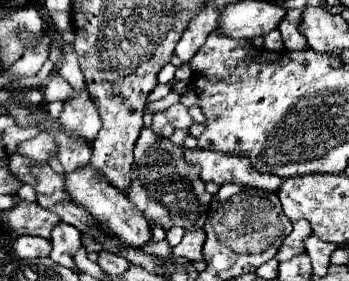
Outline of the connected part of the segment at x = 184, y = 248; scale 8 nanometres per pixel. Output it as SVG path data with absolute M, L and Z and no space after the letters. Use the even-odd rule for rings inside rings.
M203 229L187 231L183 241L173 247L173 253L187 257L191 261L203 261L203 243L205 243L205 231Z

